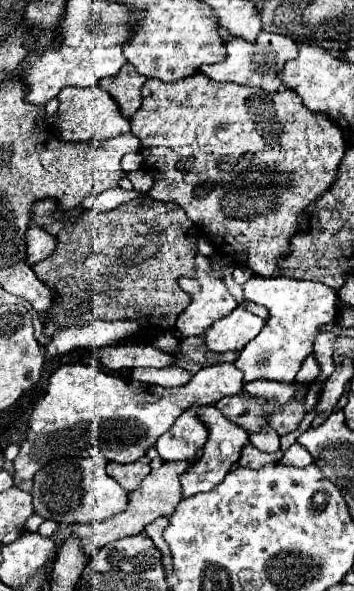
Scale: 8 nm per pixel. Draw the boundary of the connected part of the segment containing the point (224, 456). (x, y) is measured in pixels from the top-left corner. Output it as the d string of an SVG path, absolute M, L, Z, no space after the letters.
M189 406L191 412L195 412L199 416L199 420L207 426L209 430L209 438L205 442L205 448L203 448L203 454L187 468L187 472L181 474L181 486L183 486L183 498L187 496L193 496L197 492L207 492L211 490L213 486L217 486L225 474L231 470L231 466L239 460L241 456L241 448L243 444L249 442L247 438L247 432L243 428L239 428L237 424L229 424L227 418L215 408L215 406Z

